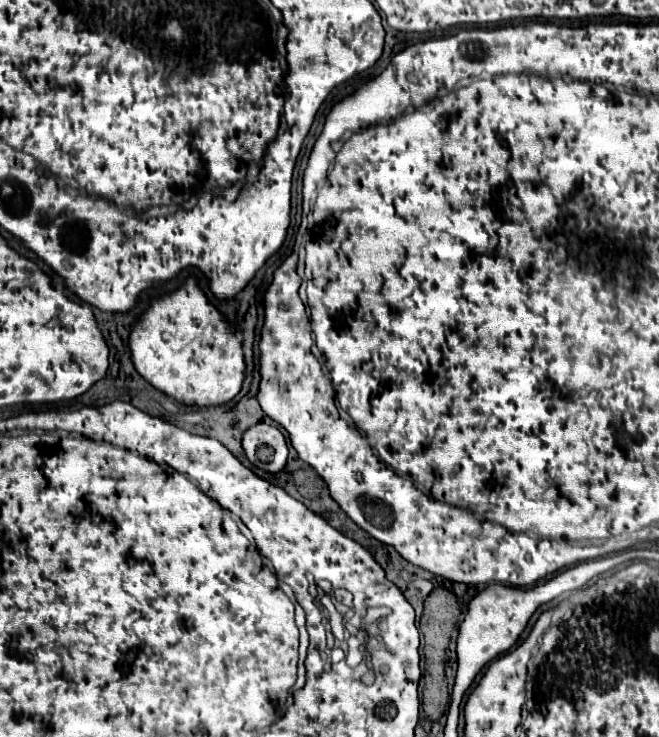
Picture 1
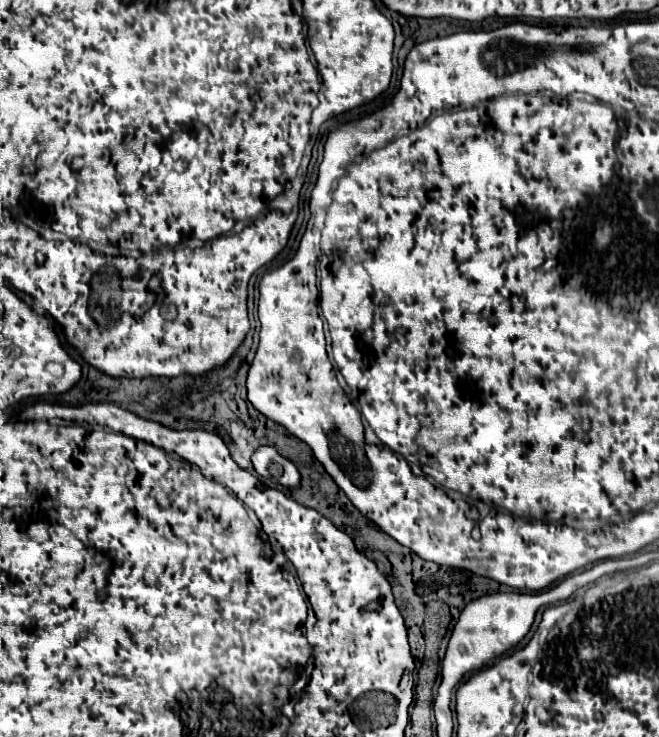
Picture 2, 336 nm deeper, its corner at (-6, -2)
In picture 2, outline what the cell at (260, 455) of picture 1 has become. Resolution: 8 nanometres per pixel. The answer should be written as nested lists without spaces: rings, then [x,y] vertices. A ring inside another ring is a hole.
[[[260,446],[252,454],[252,464],[258,476],[270,478],[276,484],[282,484],[288,488],[294,488],[300,484],[300,472],[296,470],[296,466],[284,456],[280,456],[278,450],[272,446]]]

